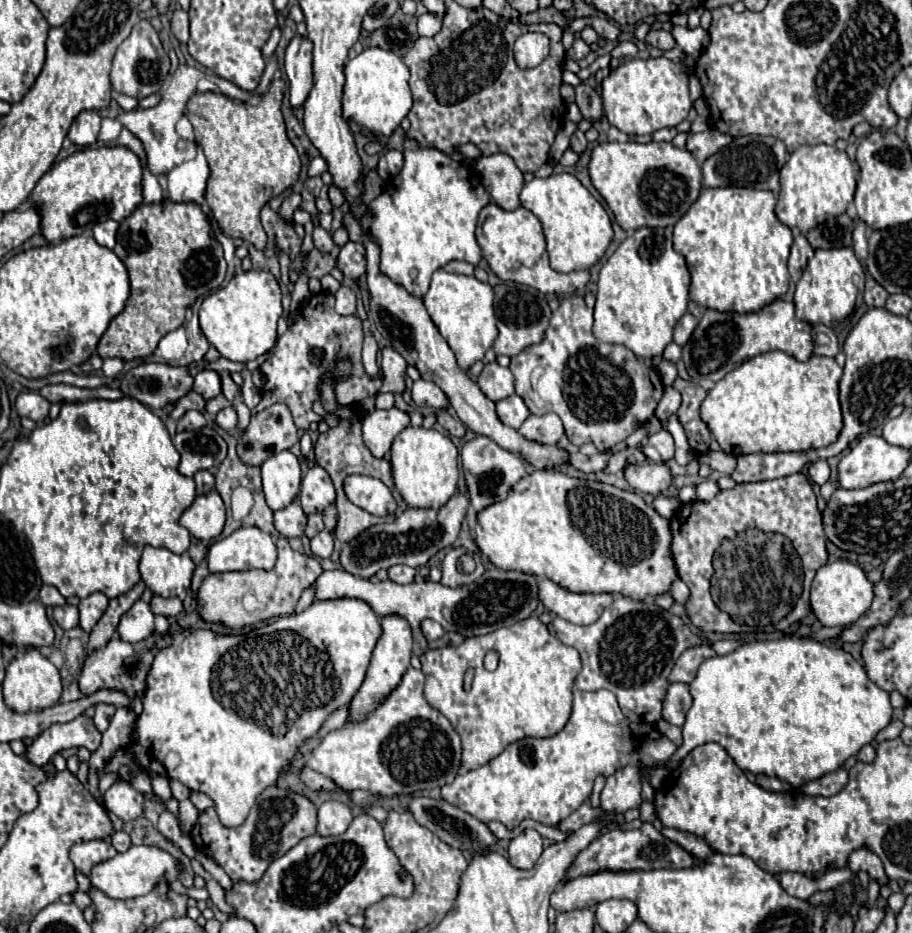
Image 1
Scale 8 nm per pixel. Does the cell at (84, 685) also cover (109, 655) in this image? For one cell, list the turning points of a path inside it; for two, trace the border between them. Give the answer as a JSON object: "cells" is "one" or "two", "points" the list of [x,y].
{"cells":"one","points":[[89,674]]}

